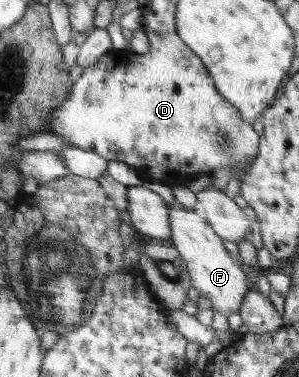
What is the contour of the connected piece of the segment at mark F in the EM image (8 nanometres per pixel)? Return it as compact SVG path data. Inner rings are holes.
M177 199L173 200L171 206L167 205L171 229L169 241L186 262L193 286L200 290L201 295L206 294L211 300L213 314L220 313L231 318L235 312L239 312L249 290L245 272L235 259L231 259L227 249L223 248L223 239L212 229L207 219L196 214L194 210L183 207Z

